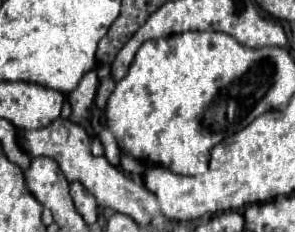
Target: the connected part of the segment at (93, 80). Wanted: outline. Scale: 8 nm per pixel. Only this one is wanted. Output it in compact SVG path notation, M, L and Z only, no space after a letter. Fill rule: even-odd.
M91 69L89 73L85 73L85 77L77 85L77 89L73 89L69 93L69 103L71 103L72 108L71 121L79 123L82 120L82 116L88 113L93 101L95 101L99 81L101 79L97 75L97 69Z

